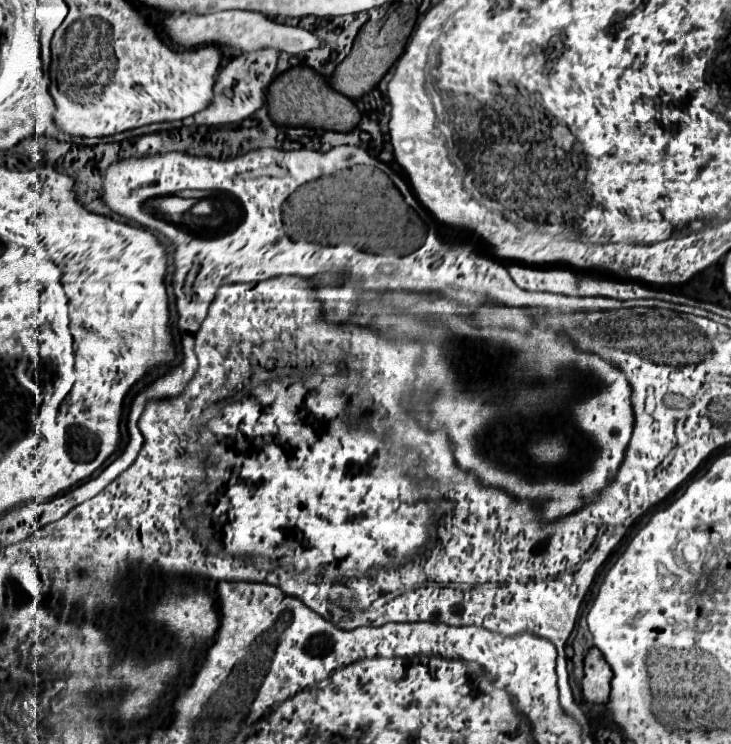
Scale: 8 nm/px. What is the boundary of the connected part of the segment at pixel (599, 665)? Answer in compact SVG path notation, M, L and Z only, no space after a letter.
M590 648L590 652L584 658L584 678L582 678L584 698L592 704L608 704L610 682L612 670L608 662L604 660L598 648Z

